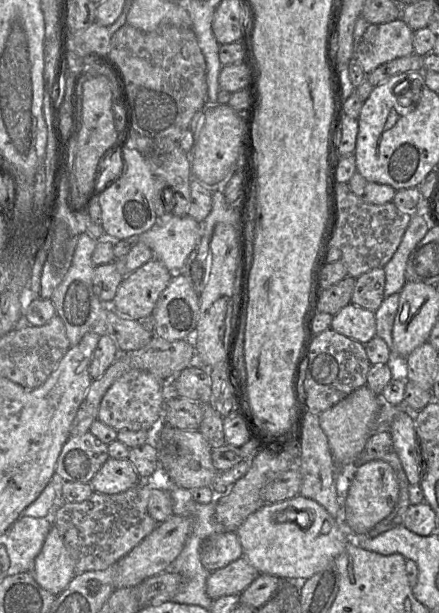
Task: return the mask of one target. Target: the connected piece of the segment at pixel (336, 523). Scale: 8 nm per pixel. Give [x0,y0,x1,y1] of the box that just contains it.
[236,494,351,584]

